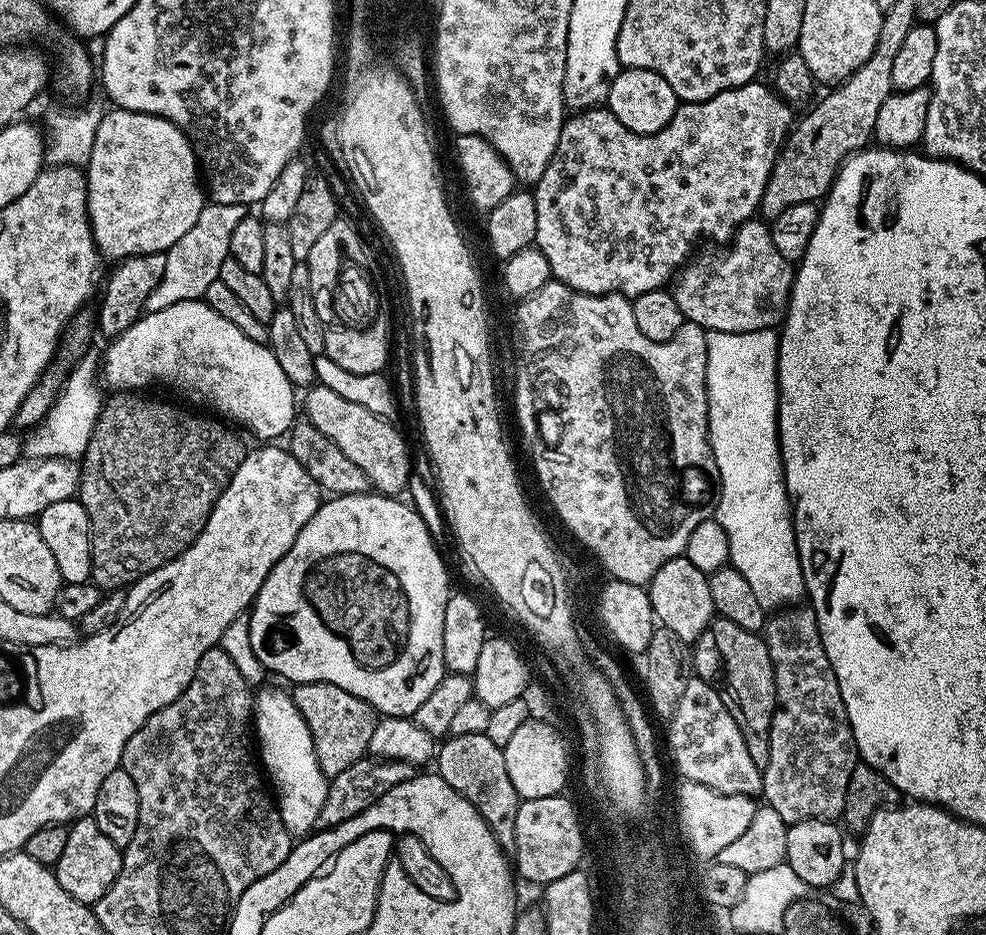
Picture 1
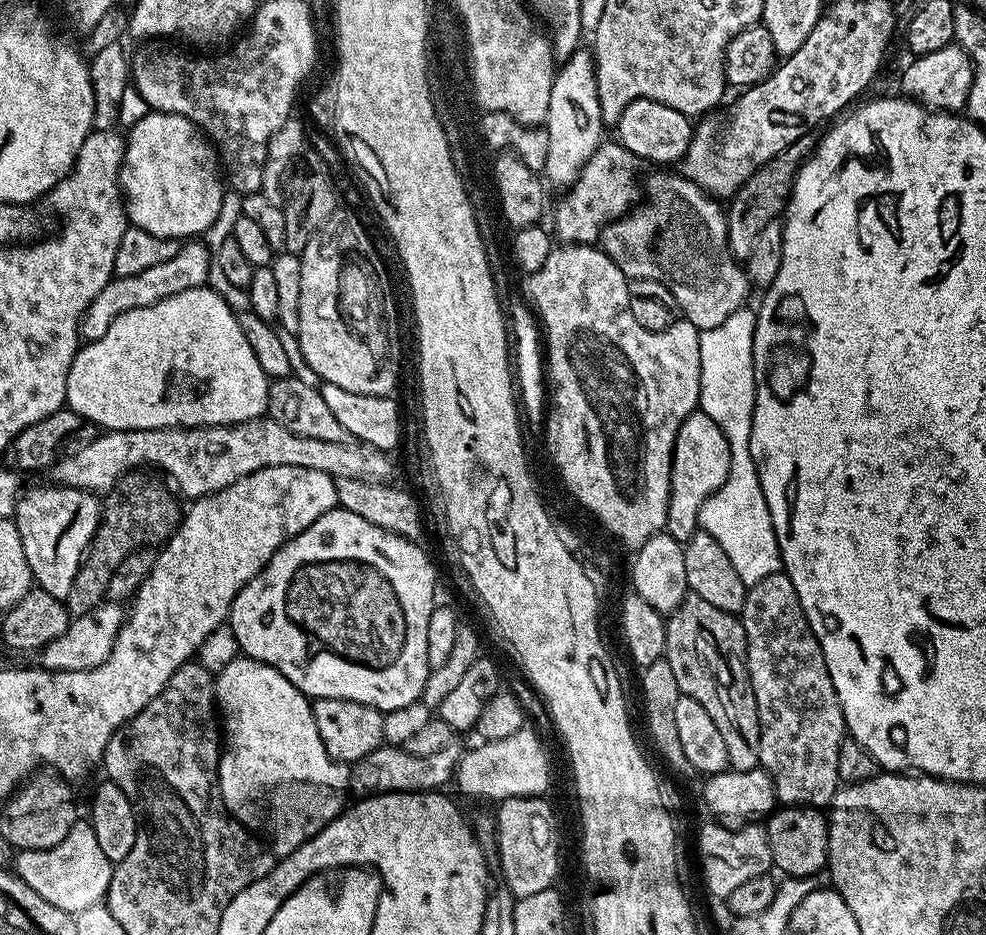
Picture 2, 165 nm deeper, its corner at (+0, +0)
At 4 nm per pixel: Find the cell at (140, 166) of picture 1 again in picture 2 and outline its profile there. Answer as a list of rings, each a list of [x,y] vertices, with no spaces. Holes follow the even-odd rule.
[[[152,110],[130,128],[124,146],[124,161],[120,167],[120,191],[124,197],[124,207],[128,209],[131,227],[171,240],[199,237],[196,236],[199,232],[206,231],[219,218],[224,208],[224,188],[226,192],[218,153],[212,141],[193,120]]]

